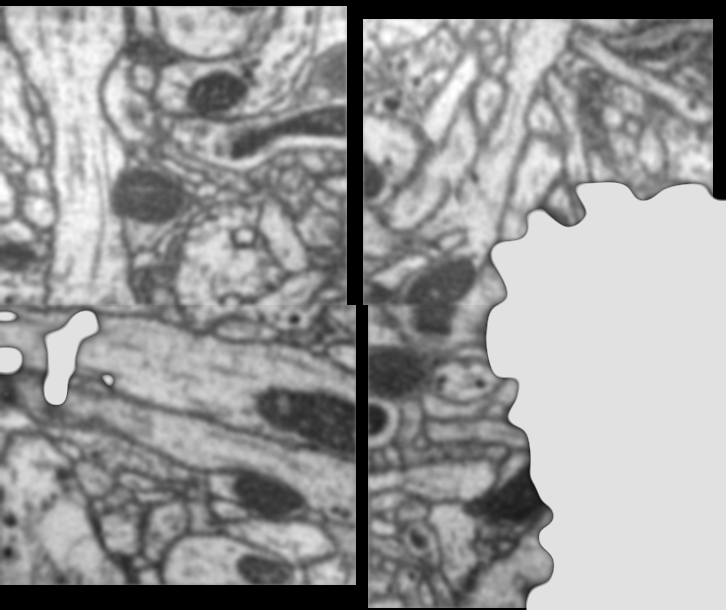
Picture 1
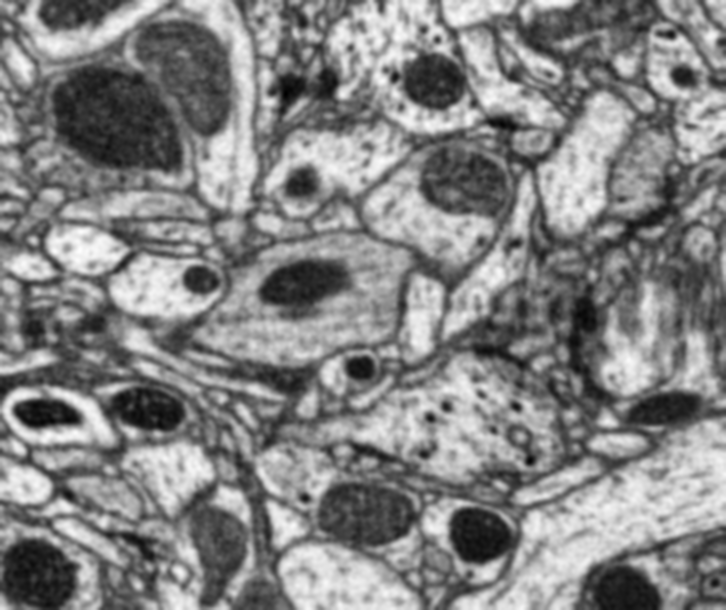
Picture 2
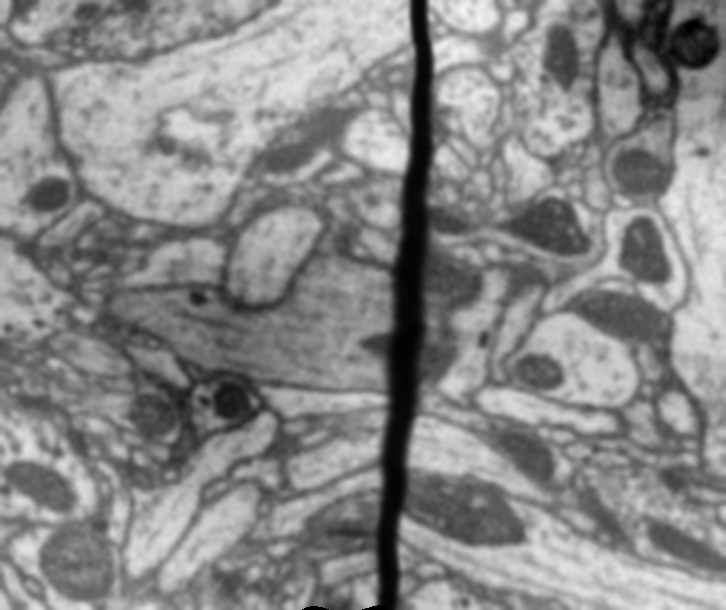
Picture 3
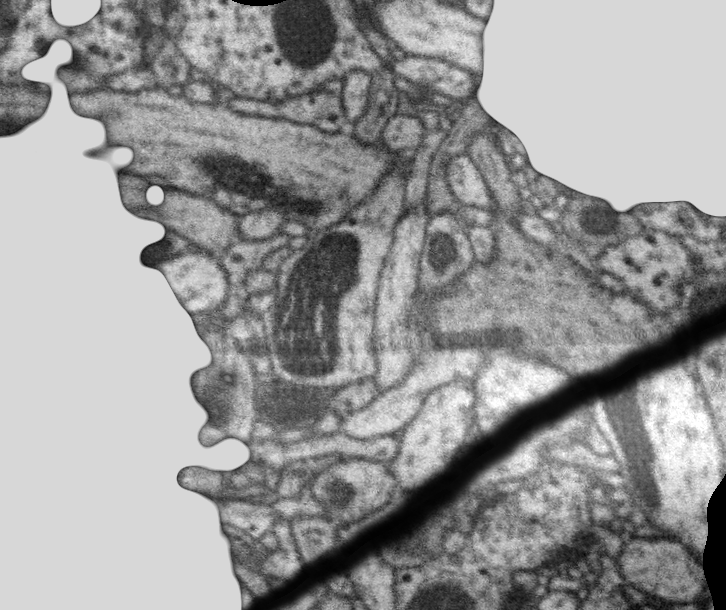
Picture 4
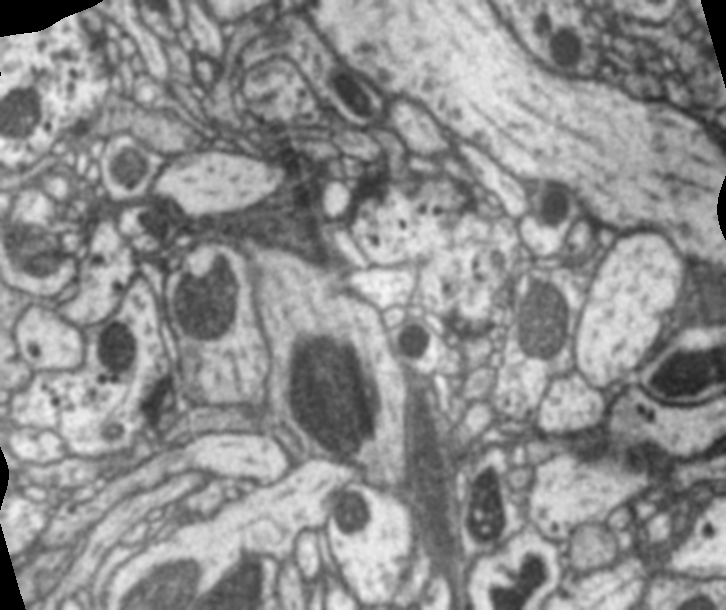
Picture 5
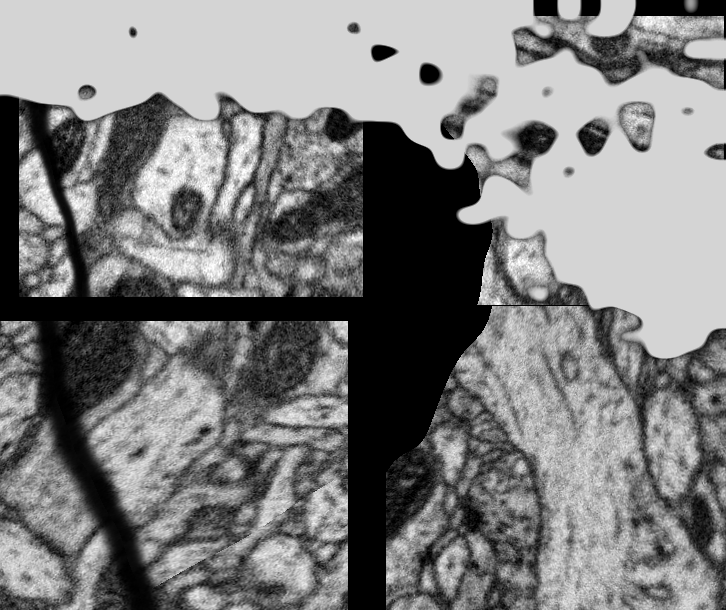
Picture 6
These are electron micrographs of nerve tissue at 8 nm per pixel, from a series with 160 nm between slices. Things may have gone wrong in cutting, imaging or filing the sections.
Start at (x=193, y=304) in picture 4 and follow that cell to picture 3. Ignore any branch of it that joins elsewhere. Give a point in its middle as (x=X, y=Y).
(x=507, y=401)

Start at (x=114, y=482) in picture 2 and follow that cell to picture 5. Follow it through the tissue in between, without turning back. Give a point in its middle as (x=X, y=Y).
(x=594, y=545)

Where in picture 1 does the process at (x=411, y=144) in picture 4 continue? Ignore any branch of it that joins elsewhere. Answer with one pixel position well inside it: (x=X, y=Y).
(x=488, y=98)

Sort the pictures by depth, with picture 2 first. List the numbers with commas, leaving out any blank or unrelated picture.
2, 5, 6, 3, 1, 4

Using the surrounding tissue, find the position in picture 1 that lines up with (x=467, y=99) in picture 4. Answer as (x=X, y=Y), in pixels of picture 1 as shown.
(x=576, y=55)

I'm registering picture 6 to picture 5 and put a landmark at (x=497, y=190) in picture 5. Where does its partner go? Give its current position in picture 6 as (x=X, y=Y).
(x=640, y=379)

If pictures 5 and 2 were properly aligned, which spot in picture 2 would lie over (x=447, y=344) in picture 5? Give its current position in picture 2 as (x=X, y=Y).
(x=352, y=411)

